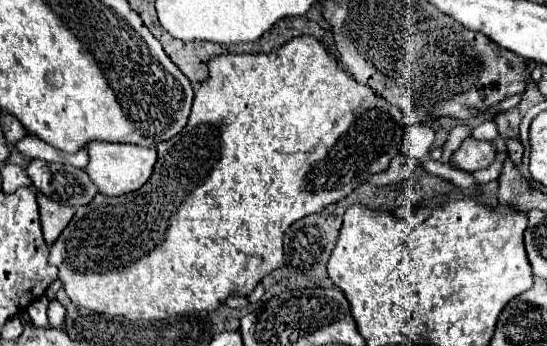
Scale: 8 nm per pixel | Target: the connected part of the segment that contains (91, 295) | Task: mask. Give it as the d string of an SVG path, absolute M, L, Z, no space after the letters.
M297 37L271 55L217 57L209 63L209 67L209 81L199 85L195 91L189 123L181 133L157 145L157 163L149 181L135 193L119 197L107 197L99 193L89 205L77 209L67 229L63 229L59 239L51 245L49 263L57 265L59 279L73 305L111 317L127 317L131 321L161 321L167 317L181 317L185 313L211 313L229 297L249 297L255 285L263 281L263 277L267 277L273 269L277 269L277 265L281 265L283 235L297 219L317 213L333 201L341 201L363 181L367 181L367 177L385 171L391 159L401 151L407 131L401 111L385 99L375 97L369 87L349 79L335 57L329 57L329 53L321 43L315 41L315 37Z

